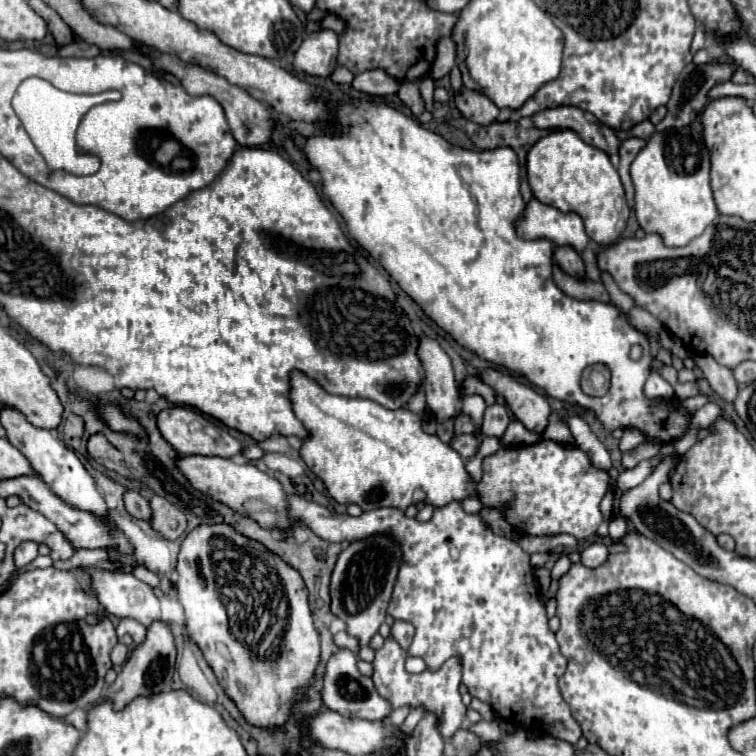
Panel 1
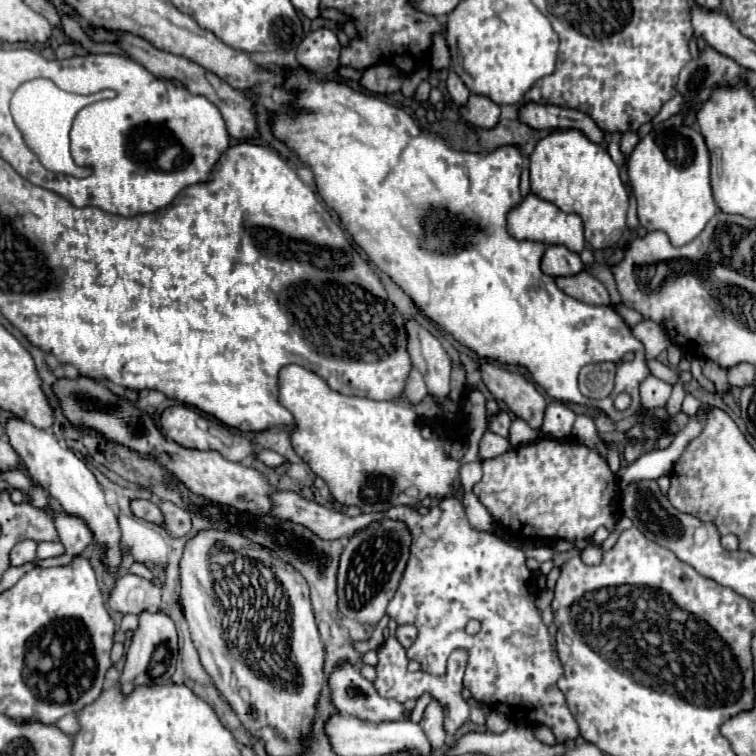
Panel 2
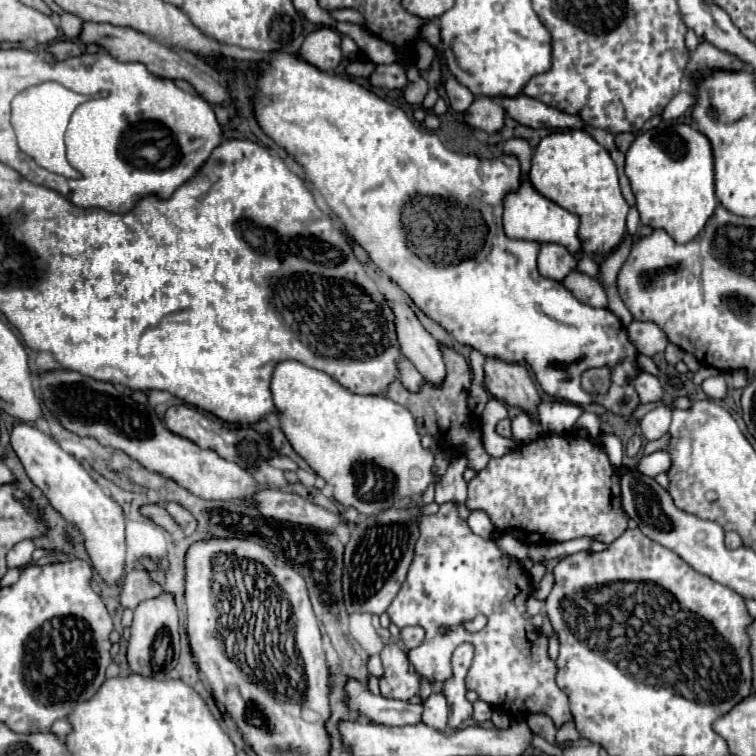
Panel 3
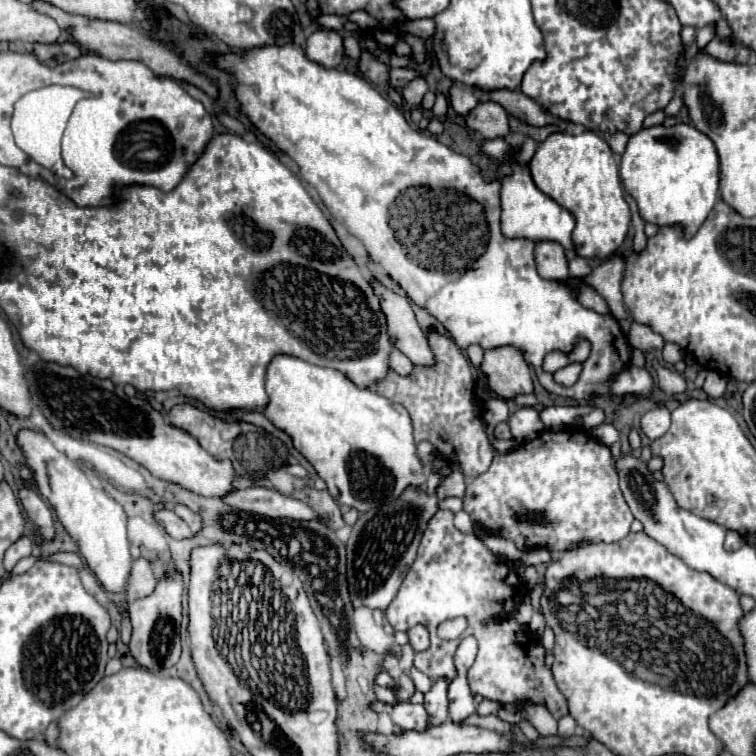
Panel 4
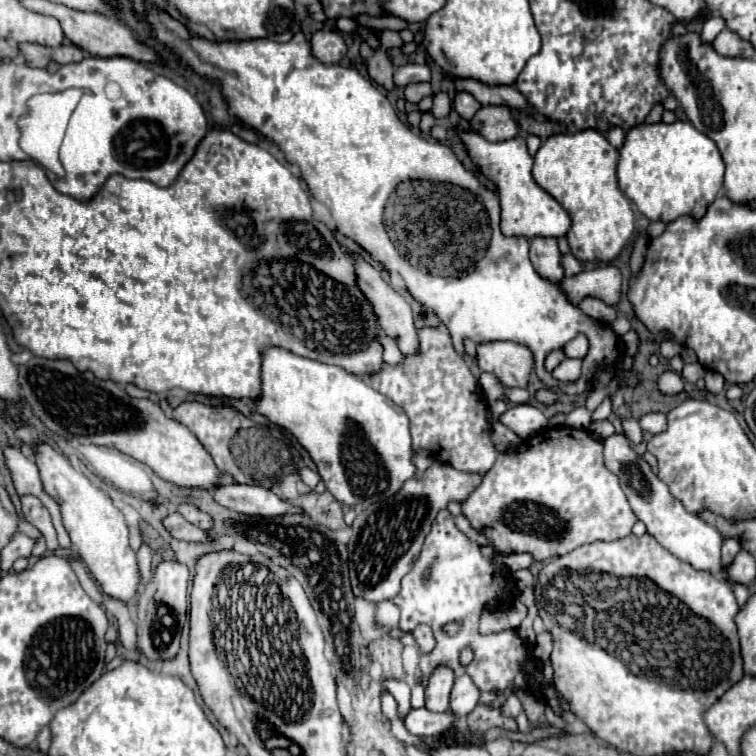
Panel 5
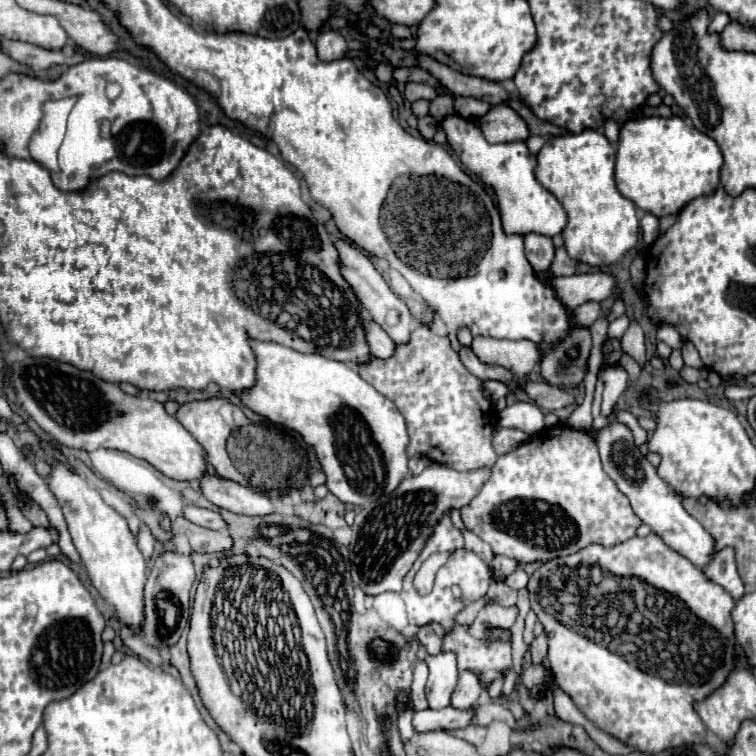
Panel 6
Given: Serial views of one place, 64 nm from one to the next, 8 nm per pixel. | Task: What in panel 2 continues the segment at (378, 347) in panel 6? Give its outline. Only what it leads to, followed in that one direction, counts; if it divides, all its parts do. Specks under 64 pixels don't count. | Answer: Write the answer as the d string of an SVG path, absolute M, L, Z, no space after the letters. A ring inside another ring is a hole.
M412 368L412 372L408 374L408 384L404 388L404 396L408 398L408 402L412 404L418 404L424 396L426 396L426 384L424 384L424 378L420 376L420 372L416 368Z

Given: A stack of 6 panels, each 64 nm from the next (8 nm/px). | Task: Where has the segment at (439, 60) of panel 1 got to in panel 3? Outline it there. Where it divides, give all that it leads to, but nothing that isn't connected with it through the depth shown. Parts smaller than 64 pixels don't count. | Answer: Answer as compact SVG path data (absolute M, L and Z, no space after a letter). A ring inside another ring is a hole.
M430 20L428 24L424 24L424 32L420 32L422 38L426 38L432 46L440 46L440 28L438 22Z

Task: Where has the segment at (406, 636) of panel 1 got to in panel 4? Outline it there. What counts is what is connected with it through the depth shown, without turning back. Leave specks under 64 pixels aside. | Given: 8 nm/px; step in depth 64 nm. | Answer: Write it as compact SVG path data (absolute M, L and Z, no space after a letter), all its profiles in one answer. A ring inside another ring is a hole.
M414 626L408 630L408 636L410 636L410 644L414 646L416 652L422 652L428 648L430 644L430 638L428 638L428 630L424 626Z

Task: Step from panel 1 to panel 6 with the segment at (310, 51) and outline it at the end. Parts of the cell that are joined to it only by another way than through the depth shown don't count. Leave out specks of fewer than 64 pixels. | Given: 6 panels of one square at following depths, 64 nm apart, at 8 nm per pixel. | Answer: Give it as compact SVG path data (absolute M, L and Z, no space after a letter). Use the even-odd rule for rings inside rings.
M322 30L318 34L316 40L316 48L318 48L318 58L322 62L332 62L332 60L340 60L346 56L348 52L348 44L344 40L344 36L336 30Z

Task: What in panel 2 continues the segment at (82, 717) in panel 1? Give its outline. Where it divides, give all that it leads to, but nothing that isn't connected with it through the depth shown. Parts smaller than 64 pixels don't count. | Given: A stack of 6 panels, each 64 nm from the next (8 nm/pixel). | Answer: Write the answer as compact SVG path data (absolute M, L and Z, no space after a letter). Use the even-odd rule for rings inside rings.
M68 714L68 716L60 718L60 720L56 722L56 726L58 726L64 734L74 736L74 734L78 732L78 720L76 720L76 714Z

